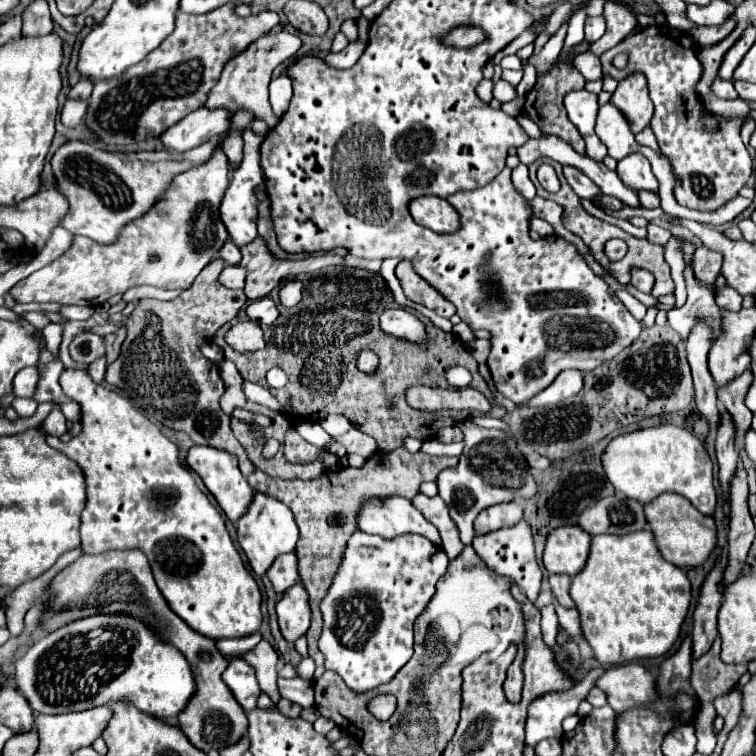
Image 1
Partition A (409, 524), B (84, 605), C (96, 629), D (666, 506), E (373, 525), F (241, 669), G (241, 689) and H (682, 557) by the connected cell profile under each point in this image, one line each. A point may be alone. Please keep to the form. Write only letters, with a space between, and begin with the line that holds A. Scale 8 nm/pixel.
A E
B
C
D H
F G

